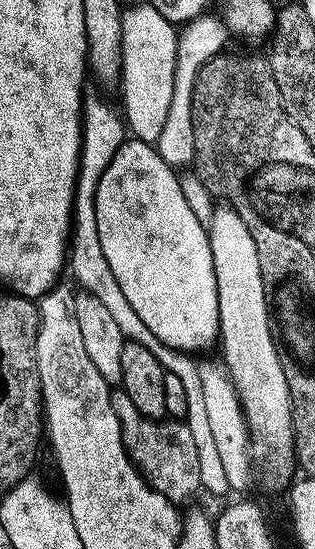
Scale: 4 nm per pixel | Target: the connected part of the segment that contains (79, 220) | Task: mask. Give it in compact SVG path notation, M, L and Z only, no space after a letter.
M98 97L85 98L82 122L82 166L78 172L78 193L74 196L72 248L68 255L72 260L72 269L74 265L74 273L82 284L81 288L85 292L96 295L96 299L100 299L100 303L108 307L127 342L148 347L148 351L152 351L152 355L156 355L162 362L167 374L173 380L175 377L182 384L182 389L186 392L186 405L190 408L188 424L190 427L204 429L204 425L208 423L208 416L207 408L204 407L204 388L201 383L199 362L193 356L179 353L178 350L163 345L160 339L156 339L156 335L152 335L148 327L144 327L144 319L140 319L140 315L132 311L132 303L128 303L124 291L120 291L120 283L116 283L116 275L112 275L112 267L108 267L108 259L104 259L104 247L100 247L100 227L96 227L96 195L104 171L108 171L112 159L118 154L118 148L127 137L128 129L119 110L117 113L108 102L101 101Z

